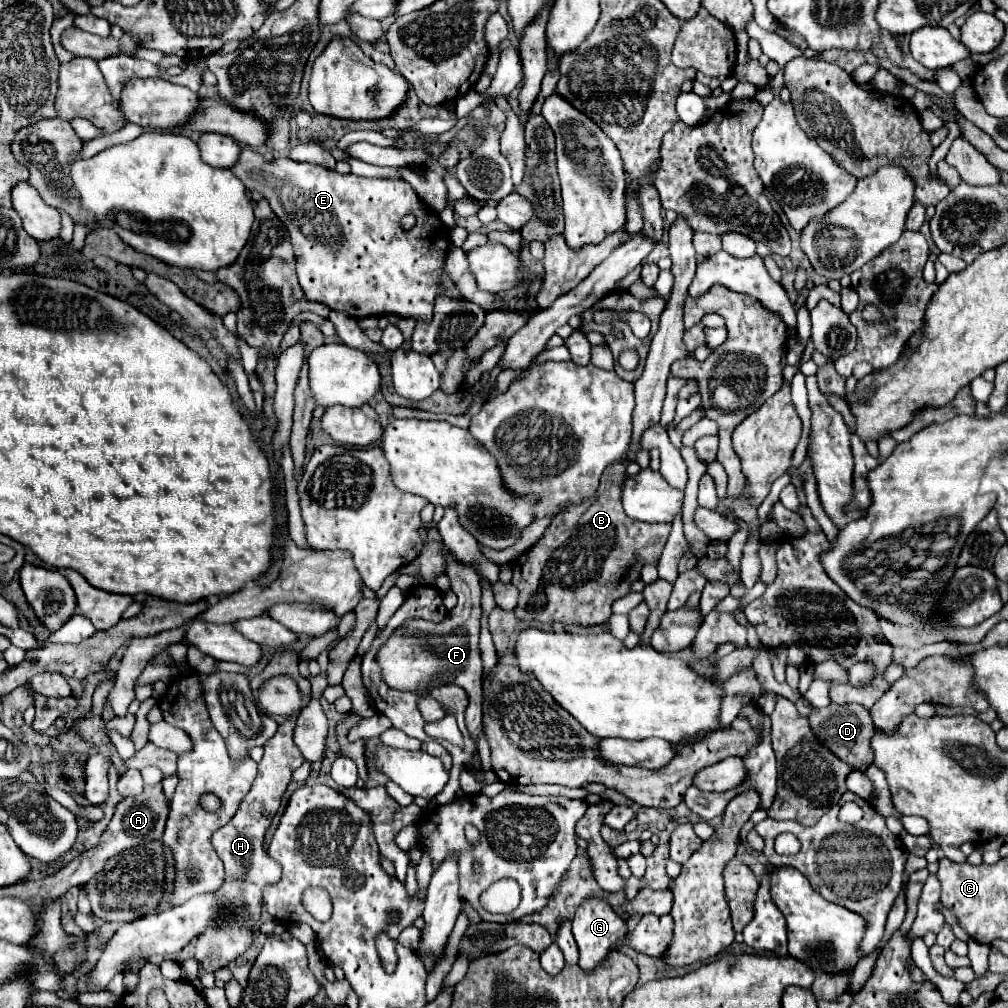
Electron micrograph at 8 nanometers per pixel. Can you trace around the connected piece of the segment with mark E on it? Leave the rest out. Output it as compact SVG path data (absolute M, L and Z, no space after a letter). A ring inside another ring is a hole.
M244 148L236 166L230 170L244 182L248 190L260 192L288 228L296 254L298 280L308 300L322 302L328 308L344 312L352 318L400 314L402 318L430 320L440 282L448 296L462 298L450 278L444 274L444 256L450 244L450 230L444 228L440 218L430 210L426 214L418 200L418 194L406 180L380 180L360 178L354 174L338 174L318 164L294 162L290 158L276 158L268 162L260 152L252 148ZM408 214L416 218L416 226L404 230L400 226L400 220Z

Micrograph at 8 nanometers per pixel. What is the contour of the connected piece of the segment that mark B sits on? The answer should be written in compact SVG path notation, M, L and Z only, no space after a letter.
M610 464L606 470L604 470L604 476L600 480L600 488L596 492L596 496L592 500L588 500L588 504L580 504L576 508L568 508L568 512L562 512L560 516L556 516L552 520L552 524L546 528L546 532L542 534L542 538L538 540L538 544L534 544L530 550L526 550L520 558L516 558L512 562L512 570L514 570L514 578L512 578L512 584L520 590L520 602L518 606L514 608L514 614L520 618L520 620L538 620L538 622L546 622L546 624L552 624L554 620L556 622L562 622L562 624L584 624L584 626L590 626L590 624L602 624L608 620L610 616L610 606L614 600L630 594L630 586L640 580L640 572L644 568L644 564L656 564L660 554L662 554L662 548L668 540L668 534L670 534L670 524L648 524L648 522L638 522L638 520L632 520L624 514L622 510L622 504L620 504L620 484L626 476L626 468L624 464Z

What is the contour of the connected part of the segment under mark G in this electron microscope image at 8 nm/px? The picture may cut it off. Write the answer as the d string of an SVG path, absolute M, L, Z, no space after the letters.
M586 900L584 904L580 904L576 908L574 920L572 920L572 934L576 938L576 944L580 948L580 962L578 966L584 972L592 972L612 950L614 944L618 944L620 940L626 938L628 934L628 926L626 922L612 910L612 906L606 900Z

